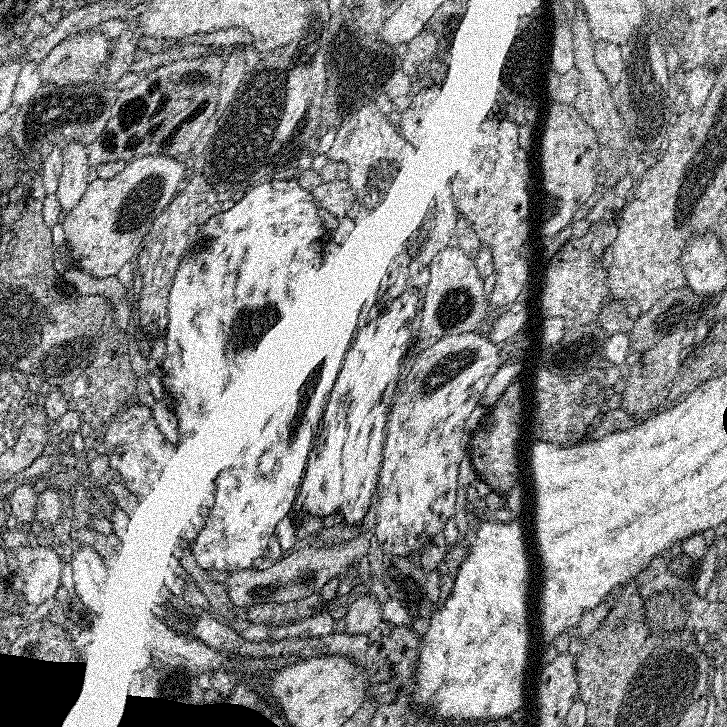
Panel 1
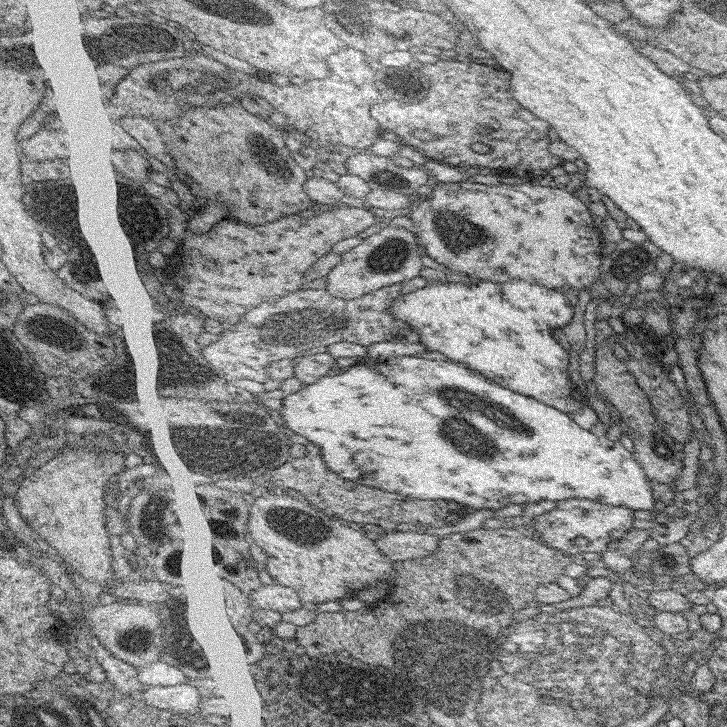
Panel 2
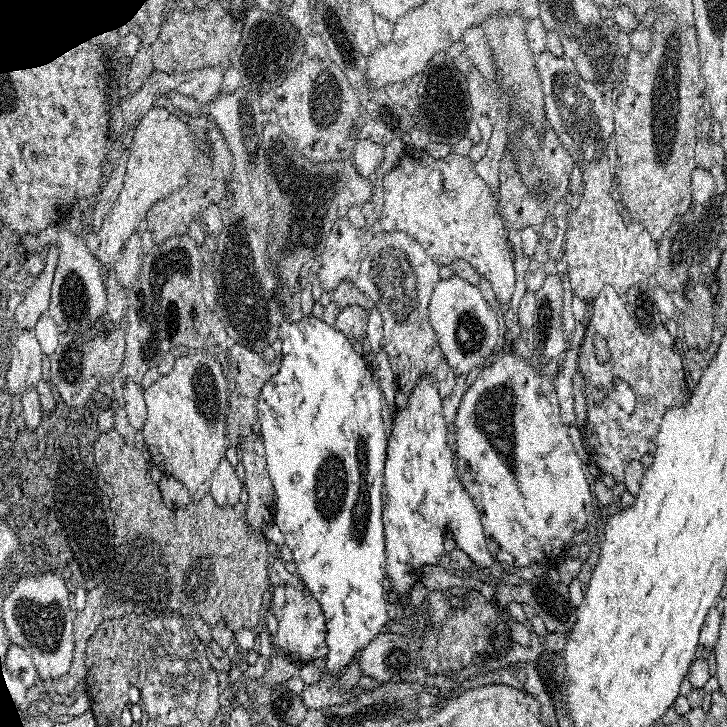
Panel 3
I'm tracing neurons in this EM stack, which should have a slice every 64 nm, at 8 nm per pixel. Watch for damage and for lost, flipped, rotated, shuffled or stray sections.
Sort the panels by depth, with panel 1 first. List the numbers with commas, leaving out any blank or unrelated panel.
1, 2, 3

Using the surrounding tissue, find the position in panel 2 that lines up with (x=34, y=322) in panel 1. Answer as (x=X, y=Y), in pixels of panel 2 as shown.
(x=431, y=623)

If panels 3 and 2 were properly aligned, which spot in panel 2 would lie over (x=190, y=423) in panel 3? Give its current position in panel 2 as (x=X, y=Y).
(x=320, y=551)

